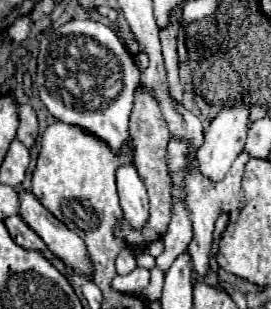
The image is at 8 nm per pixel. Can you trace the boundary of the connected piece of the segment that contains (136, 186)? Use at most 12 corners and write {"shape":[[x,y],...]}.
{"shape":[[133,164],[115,172],[119,202],[133,228],[147,218],[147,190]]}

